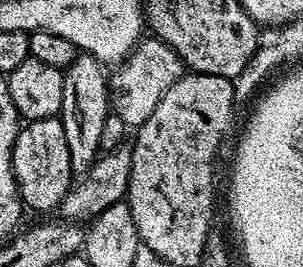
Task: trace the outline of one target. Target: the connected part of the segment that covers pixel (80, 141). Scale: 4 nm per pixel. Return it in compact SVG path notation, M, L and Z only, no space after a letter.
M80 53L64 70L62 107L59 119L66 131L66 147L70 147L70 167L73 174L83 175L90 171L102 150L99 139L102 127L110 114L110 81L105 66L96 57Z

